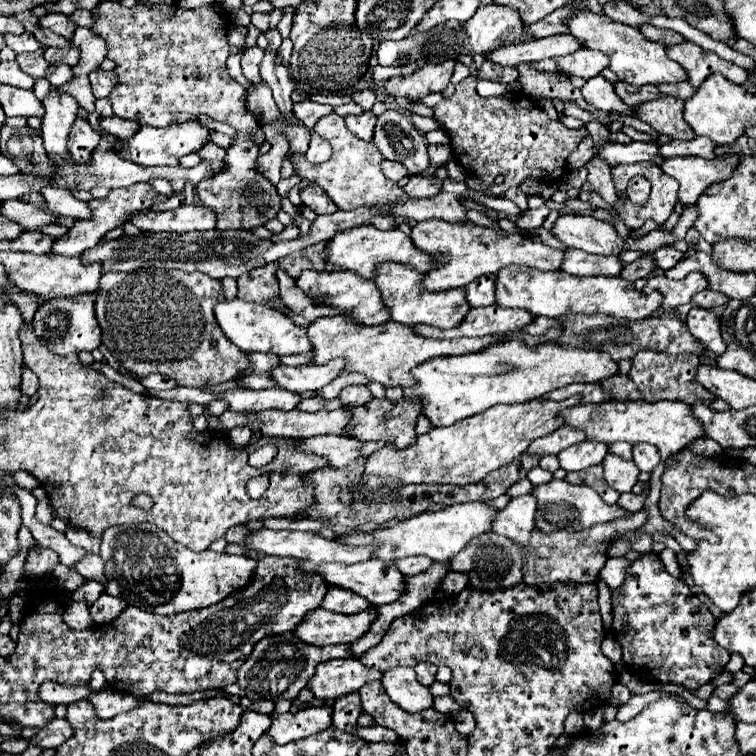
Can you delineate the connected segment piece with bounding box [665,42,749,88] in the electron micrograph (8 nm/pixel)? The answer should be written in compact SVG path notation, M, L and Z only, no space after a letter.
M683 42L675 46L667 46L667 56L675 62L679 62L687 72L687 82L697 88L709 74L721 72L727 80L735 84L743 84L747 80L747 70L715 56L713 52L707 52L699 48L695 42Z

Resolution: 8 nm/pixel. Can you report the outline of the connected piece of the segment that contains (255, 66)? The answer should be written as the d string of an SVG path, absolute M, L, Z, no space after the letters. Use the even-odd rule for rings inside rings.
M259 46L247 48L245 54L241 56L241 68L243 68L243 76L251 82L251 84L259 84L261 82L261 74L259 74L259 66L263 60L263 50Z

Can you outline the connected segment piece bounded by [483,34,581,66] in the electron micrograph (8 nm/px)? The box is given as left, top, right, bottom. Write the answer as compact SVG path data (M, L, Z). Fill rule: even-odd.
M557 34L549 38L539 38L539 40L529 40L521 44L509 44L503 48L497 48L493 52L483 54L487 62L497 64L497 66L517 66L525 64L531 60L543 60L543 58L555 58L555 56L565 56L581 48L581 44L567 34Z

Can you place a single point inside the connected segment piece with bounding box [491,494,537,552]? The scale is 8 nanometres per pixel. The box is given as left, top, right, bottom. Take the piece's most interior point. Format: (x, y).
(515, 521)

